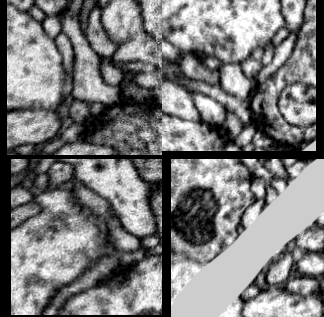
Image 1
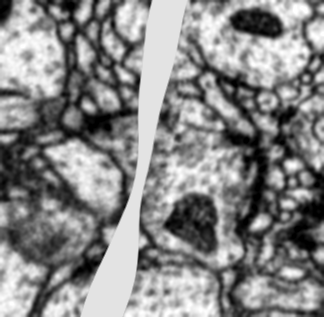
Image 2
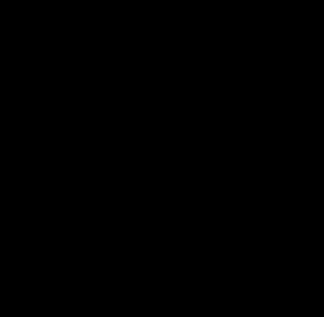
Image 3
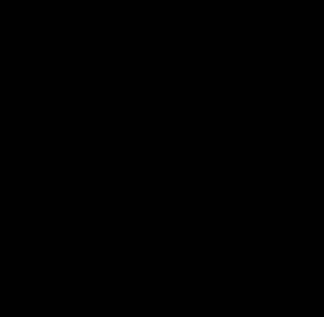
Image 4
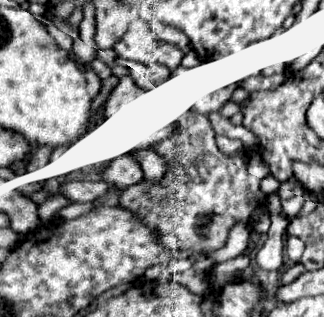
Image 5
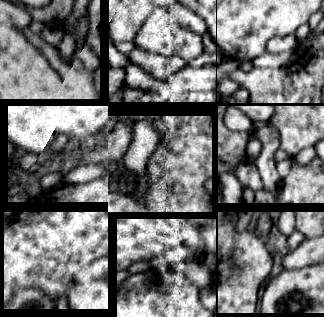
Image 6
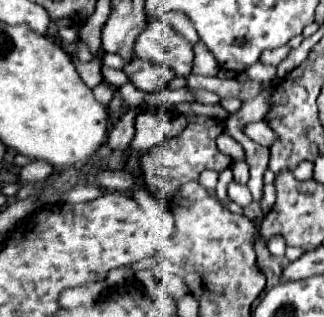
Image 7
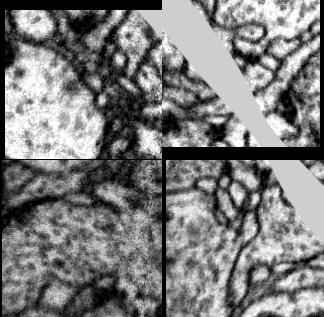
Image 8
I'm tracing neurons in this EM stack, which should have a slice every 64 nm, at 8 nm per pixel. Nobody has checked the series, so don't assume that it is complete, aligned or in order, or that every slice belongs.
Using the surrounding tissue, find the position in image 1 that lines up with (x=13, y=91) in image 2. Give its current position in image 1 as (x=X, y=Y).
(x=22, y=110)

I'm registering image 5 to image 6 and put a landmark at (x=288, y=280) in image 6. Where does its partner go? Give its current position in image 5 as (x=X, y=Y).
(x=293, y=309)

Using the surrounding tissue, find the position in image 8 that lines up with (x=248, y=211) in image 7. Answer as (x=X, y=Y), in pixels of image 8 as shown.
(x=236, y=228)

